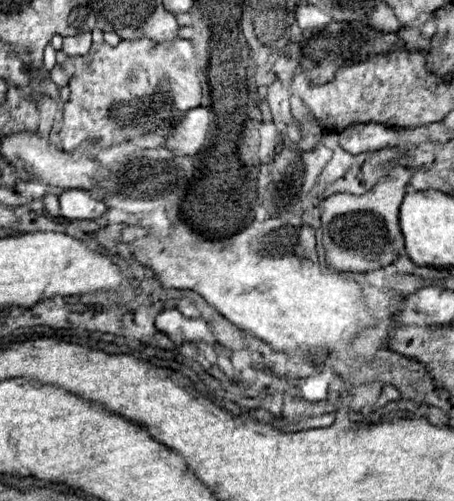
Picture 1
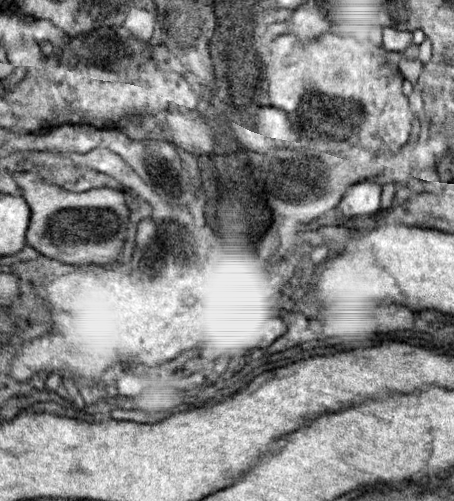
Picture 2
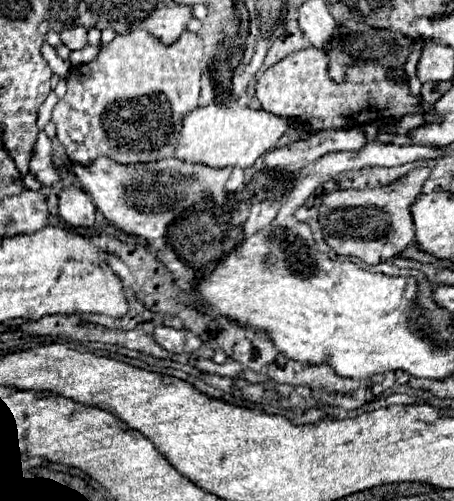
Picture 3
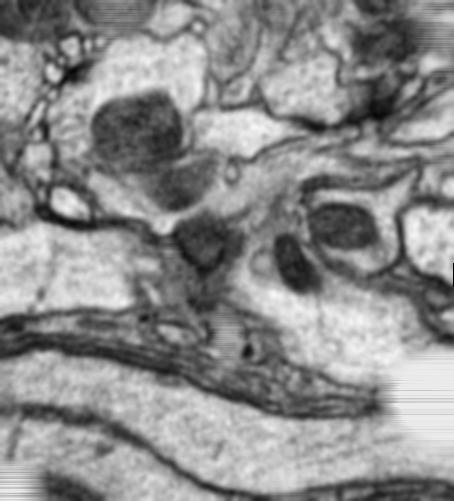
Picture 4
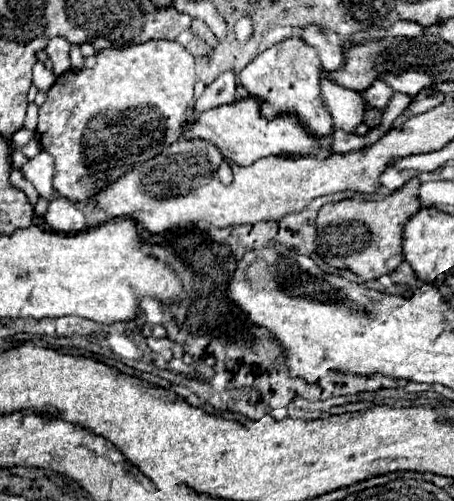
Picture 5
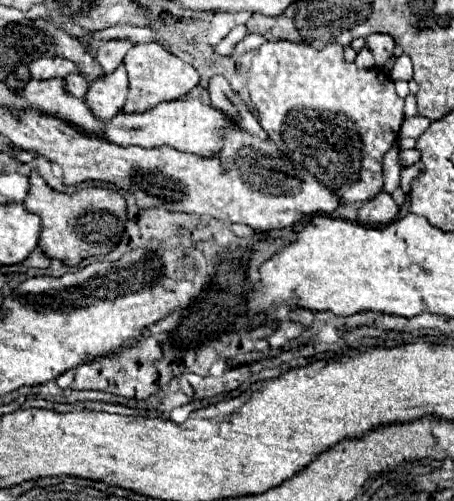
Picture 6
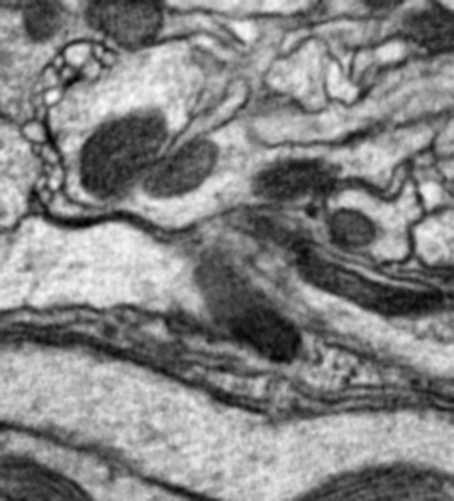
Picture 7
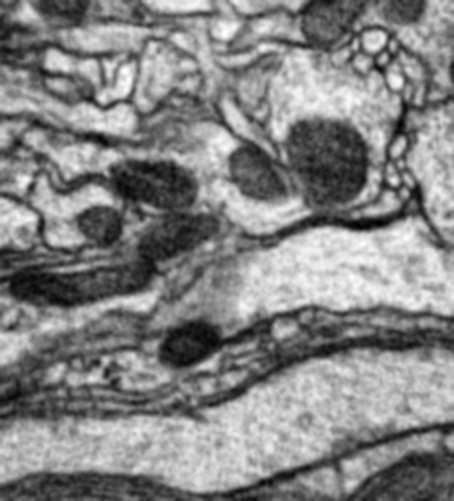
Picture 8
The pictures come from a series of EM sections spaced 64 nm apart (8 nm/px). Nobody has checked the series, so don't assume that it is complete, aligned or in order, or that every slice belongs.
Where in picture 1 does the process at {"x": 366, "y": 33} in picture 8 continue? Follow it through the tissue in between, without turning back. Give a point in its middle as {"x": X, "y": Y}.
{"x": 79, "y": 45}

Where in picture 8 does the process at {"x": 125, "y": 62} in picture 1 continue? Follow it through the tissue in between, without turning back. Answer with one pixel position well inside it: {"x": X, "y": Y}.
{"x": 335, "y": 130}

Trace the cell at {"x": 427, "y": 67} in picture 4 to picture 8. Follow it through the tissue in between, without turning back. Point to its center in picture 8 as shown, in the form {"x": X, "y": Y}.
{"x": 56, "y": 60}

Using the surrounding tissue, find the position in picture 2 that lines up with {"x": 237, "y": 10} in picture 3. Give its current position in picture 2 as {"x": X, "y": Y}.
{"x": 220, "y": 18}

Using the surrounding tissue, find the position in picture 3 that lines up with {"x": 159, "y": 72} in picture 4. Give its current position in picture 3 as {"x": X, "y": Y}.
{"x": 160, "y": 75}

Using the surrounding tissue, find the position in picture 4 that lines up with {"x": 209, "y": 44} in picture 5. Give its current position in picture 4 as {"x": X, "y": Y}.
{"x": 227, "y": 44}

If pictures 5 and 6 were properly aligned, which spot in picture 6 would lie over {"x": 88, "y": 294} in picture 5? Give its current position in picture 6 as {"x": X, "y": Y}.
{"x": 357, "y": 286}

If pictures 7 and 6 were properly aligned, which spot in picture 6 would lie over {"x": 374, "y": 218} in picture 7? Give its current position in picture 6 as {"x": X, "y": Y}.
{"x": 73, "y": 213}

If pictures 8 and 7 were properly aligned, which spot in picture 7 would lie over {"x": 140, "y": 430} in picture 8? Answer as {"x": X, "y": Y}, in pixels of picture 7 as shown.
{"x": 328, "y": 430}

